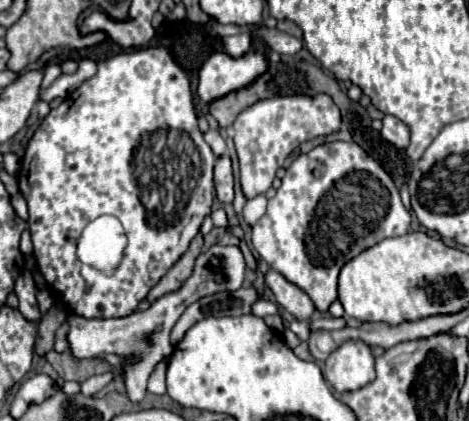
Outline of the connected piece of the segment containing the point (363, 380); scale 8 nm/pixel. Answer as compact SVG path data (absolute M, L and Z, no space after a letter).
M361 340L343 342L325 362L323 378L341 394L353 392L375 380L375 356Z

